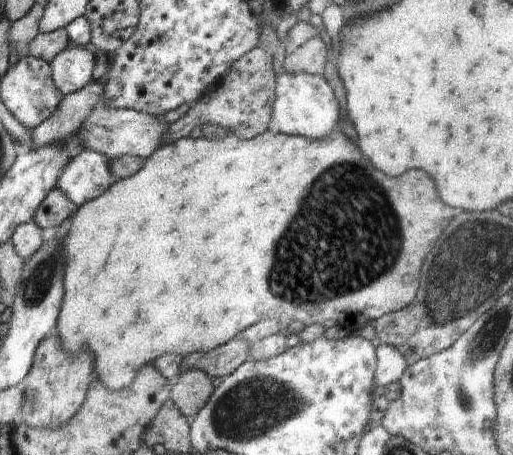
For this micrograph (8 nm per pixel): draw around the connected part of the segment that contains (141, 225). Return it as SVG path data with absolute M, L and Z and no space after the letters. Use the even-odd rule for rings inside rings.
M272 127L263 134L247 140L237 138L231 132L219 140L207 140L198 133L183 137L175 142L165 143L155 150L150 158L144 161L143 168L137 174L114 181L109 190L105 190L90 202L84 202L70 217L71 226L63 236L64 292L63 304L56 324L59 340L63 350L71 356L77 356L81 350L89 350L91 356L95 358L94 372L103 386L107 386L109 390L123 390L131 386L131 382L135 382L135 376L140 370L151 365L165 352L182 356L209 352L227 344L229 340L239 336L240 332L265 318L277 318L285 324L297 320L305 325L323 325L324 322L335 320L343 328L351 332L357 331L376 318L401 310L415 300L419 286L417 278L421 274L419 268L425 256L429 254L437 238L443 234L446 223L451 222L461 211L441 202L441 198L435 192L433 180L421 170L411 170L399 178L391 178L381 170L373 168L373 164L363 156L360 148L346 137L340 127L321 140L286 135ZM383 206L387 208L395 206L397 212L393 210L387 212L393 216L385 216Z

